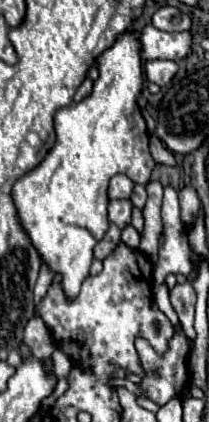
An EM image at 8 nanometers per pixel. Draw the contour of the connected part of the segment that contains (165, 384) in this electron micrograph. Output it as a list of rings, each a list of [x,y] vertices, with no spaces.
[[[178,328],[174,330],[174,336],[168,342],[168,348],[164,354],[158,354],[150,342],[142,336],[136,338],[136,352],[140,358],[140,366],[144,370],[144,378],[138,384],[142,390],[144,398],[154,400],[158,406],[164,406],[170,398],[174,398],[174,394],[182,396],[186,386],[188,386],[188,352],[190,352],[190,338],[186,338],[184,330]]]

